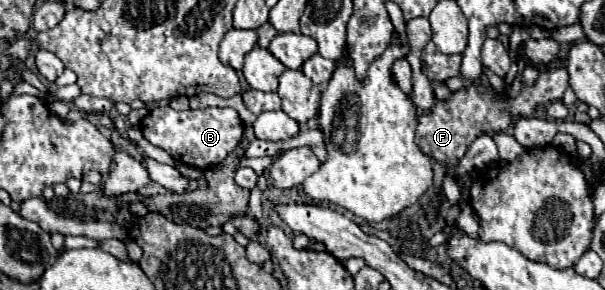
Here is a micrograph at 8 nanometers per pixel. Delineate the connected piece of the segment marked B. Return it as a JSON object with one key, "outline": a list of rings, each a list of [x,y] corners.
{"outline":[[[164,105],[152,109],[150,115],[142,119],[142,135],[154,147],[160,147],[166,153],[170,153],[178,163],[196,169],[212,169],[238,147],[244,135],[244,125],[238,113],[230,107],[174,111],[170,105]]]}

